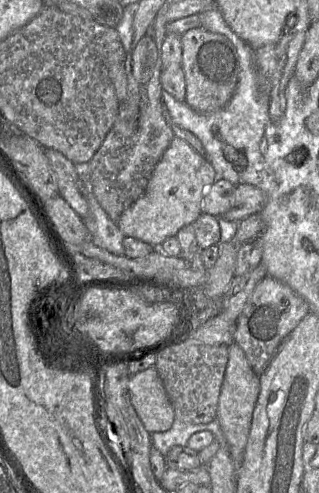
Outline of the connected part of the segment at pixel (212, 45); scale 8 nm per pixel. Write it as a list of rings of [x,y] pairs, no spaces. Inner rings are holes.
[[[197,27],[181,36],[182,68],[186,82],[186,104],[199,114],[211,114],[224,108],[238,84],[241,64],[234,44],[224,35]]]

